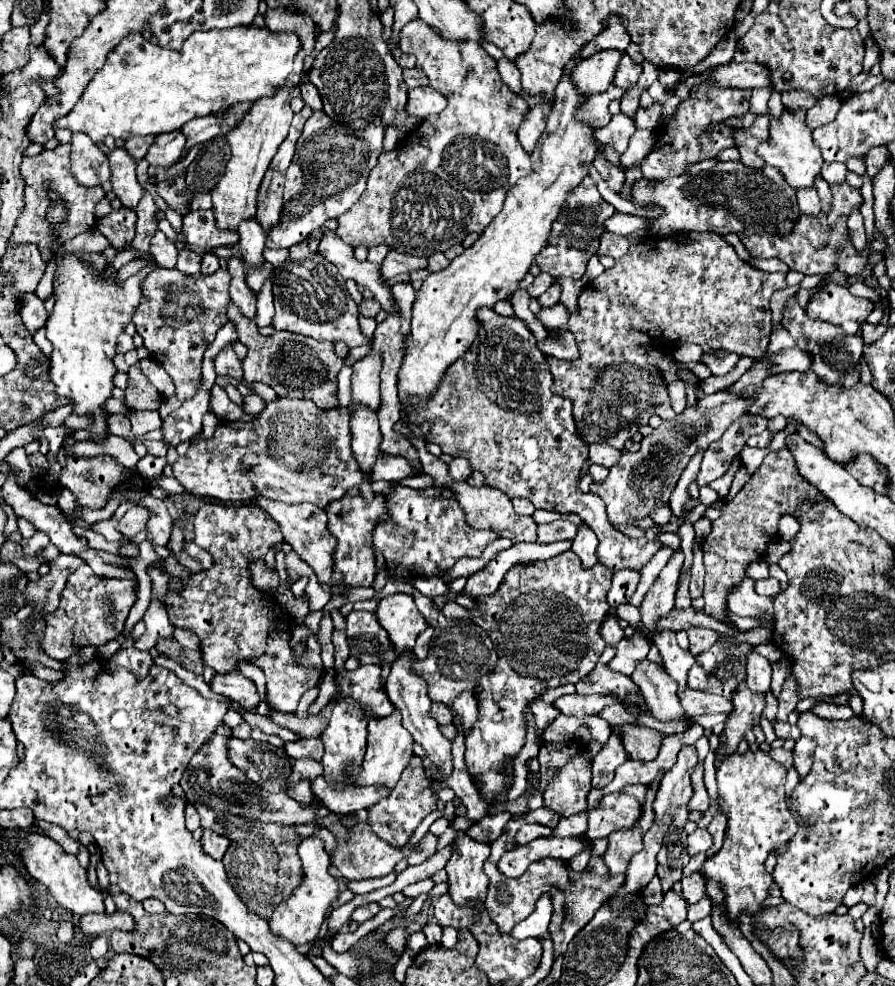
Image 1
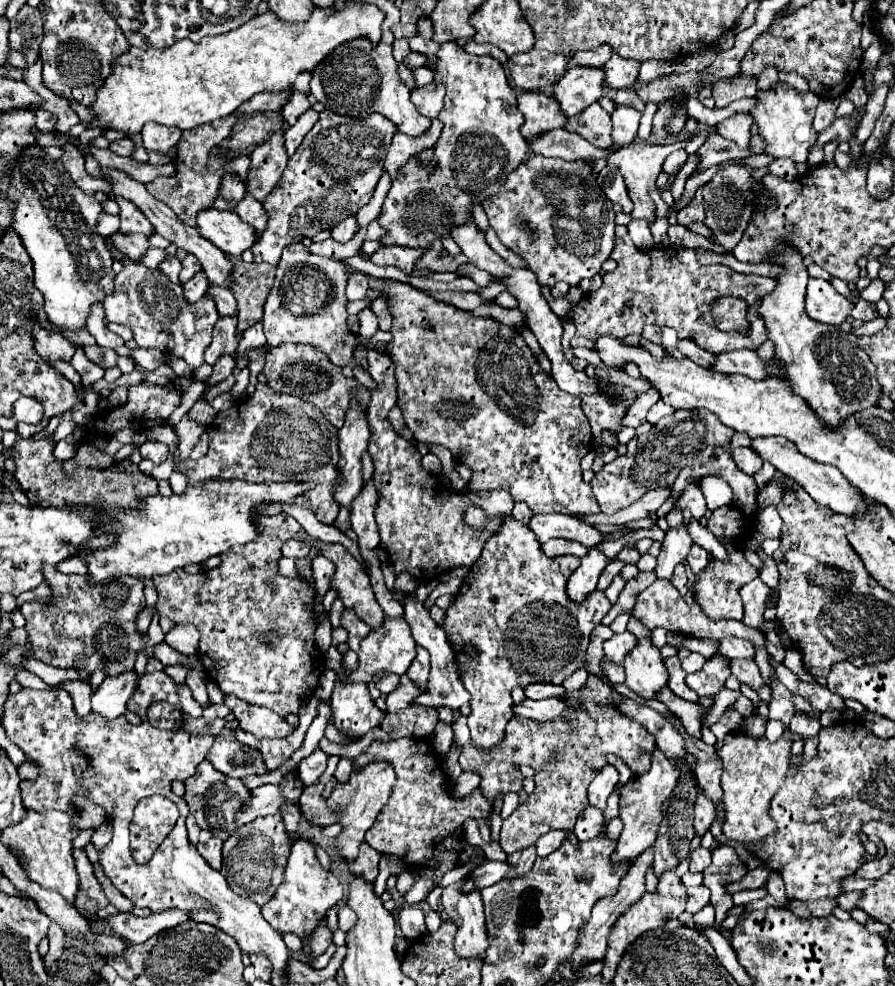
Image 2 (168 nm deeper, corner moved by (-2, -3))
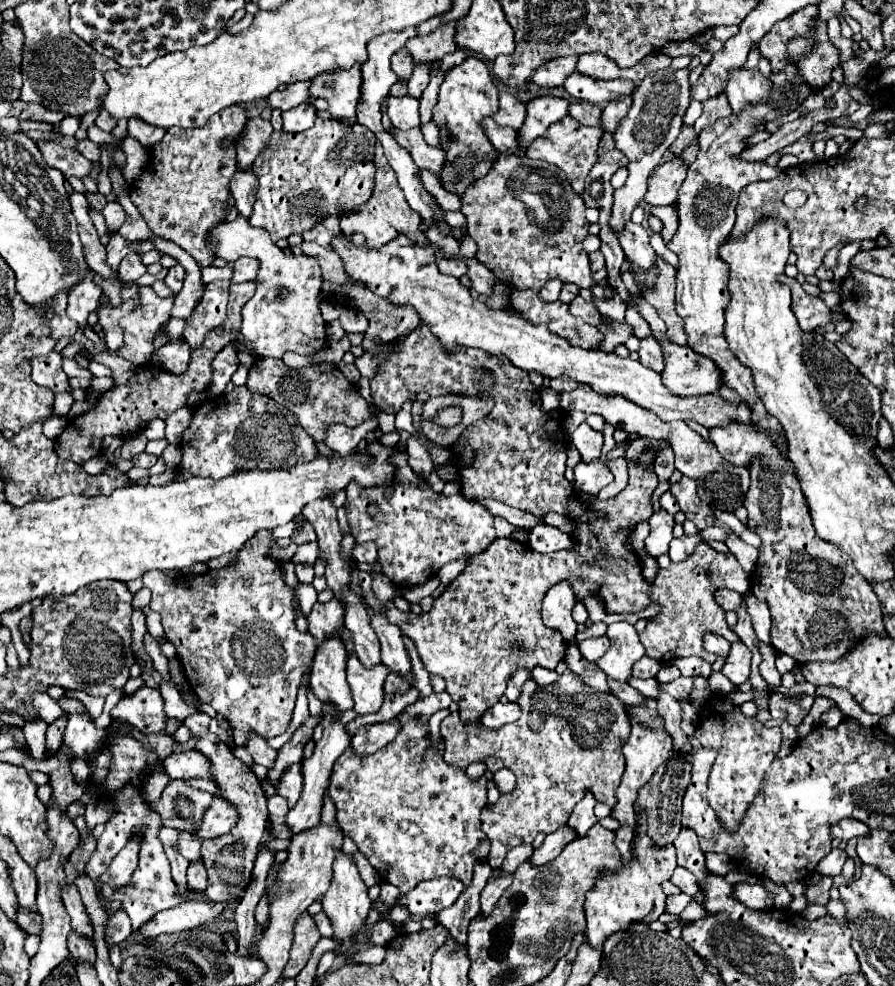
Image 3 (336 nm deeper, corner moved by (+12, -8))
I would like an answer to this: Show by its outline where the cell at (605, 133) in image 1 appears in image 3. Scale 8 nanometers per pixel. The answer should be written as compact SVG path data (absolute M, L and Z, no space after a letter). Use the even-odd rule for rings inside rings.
M621 97L619 101L609 101L603 107L603 117L601 117L601 129L613 133L615 127L619 125L619 121L627 115L631 105L631 97Z

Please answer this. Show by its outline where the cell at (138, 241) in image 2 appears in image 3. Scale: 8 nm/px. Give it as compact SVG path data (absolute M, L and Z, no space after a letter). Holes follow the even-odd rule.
M129 253L119 265L119 279L125 283L135 283L141 275L145 275L147 267L141 261L141 255Z

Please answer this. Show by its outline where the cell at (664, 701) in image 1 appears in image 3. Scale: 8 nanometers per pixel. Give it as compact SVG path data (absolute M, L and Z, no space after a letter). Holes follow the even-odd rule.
M625 621L611 623L607 627L607 637L611 639L609 651L595 661L595 665L605 671L607 677L627 683L631 677L631 667L645 655L634 625Z

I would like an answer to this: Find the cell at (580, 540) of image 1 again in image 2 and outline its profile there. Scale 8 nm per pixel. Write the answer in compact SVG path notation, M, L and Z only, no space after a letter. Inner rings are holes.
M595 546L589 548L589 552L581 558L581 566L571 574L567 582L567 594L571 600L581 602L589 592L597 588L597 580L601 576L601 570L607 566L607 556L597 550Z

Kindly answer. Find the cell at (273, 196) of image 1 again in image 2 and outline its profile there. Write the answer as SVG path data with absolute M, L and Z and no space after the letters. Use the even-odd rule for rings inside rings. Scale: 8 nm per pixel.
M277 130L271 140L257 146L251 154L251 168L247 174L247 192L253 194L261 204L267 194L277 186L287 166L287 154L283 148L283 130Z

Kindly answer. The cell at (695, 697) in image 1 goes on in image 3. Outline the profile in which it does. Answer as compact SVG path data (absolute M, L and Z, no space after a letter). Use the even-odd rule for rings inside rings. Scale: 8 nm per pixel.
M607 679L607 685L609 685L609 691L611 691L619 701L623 701L625 705L639 705L639 703L643 703L643 695L641 695L639 691L635 691L633 687L629 687L627 683L617 685L613 679Z

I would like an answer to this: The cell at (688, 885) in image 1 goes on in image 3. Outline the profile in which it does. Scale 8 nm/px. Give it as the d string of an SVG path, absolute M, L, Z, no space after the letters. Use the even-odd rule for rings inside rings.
M673 895L673 897L667 897L667 905L665 905L665 913L671 913L671 915L679 915L693 899L689 895Z

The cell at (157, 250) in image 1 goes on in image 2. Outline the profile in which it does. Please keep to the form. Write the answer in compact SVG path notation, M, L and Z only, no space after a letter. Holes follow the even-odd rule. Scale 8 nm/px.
M165 256L165 260L159 264L159 270L163 272L163 274L167 274L169 276L169 280L173 280L173 282L179 282L179 272L181 272L181 262L177 260L177 256Z

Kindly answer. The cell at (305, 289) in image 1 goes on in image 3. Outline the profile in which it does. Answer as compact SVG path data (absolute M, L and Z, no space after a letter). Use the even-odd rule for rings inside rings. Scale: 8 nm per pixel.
M241 215L235 221L225 221L211 231L211 247L217 257L235 262L241 257L259 259L257 293L243 307L241 335L253 343L263 357L279 359L285 351L299 355L317 353L327 345L325 321L319 311L323 299L319 263L307 255L285 255L261 227L251 227Z

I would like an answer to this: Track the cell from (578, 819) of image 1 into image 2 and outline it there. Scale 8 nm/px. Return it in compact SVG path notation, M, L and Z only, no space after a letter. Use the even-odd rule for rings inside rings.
M551 830L551 832L547 832L545 836L541 836L539 840L537 840L537 856L547 856L547 854L551 854L551 852L555 852L559 846L561 846L561 842L565 842L567 840L567 836L571 834L573 830Z

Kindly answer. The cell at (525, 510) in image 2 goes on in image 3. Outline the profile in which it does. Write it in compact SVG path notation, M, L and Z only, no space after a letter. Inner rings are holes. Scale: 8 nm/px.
M495 517L495 531L497 531L497 537L511 537L515 527L509 521L505 521L503 517Z

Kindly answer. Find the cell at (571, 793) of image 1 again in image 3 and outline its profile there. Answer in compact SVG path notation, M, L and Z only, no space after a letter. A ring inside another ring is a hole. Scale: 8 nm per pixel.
M565 671L551 685L537 685L533 679L529 679L521 687L519 697L521 697L521 701L517 701L517 703L521 703L521 717L499 729L487 729L480 722L473 724L462 722L458 711L451 712L440 726L441 737L445 741L445 761L449 761L457 767L463 767L463 765L469 765L467 763L469 757L473 757L473 761L475 759L485 761L487 755L493 755L493 757L503 759L507 769L515 771L517 785L515 785L513 793L501 795L495 805L487 805L481 813L483 831L491 841L489 865L493 869L501 865L505 851L509 851L521 843L533 843L537 833L553 833L561 825L565 825L575 803L581 801L585 793L591 793L599 803L607 803L609 807L613 807L617 803L615 791L617 791L617 787L621 783L621 775L625 771L625 759L621 755L621 745L627 741L631 725L629 725L625 705L617 697L613 697L611 693L599 693L599 691L591 689L573 671ZM561 691L571 691L567 695L569 701L563 703L563 713L571 715L571 717L561 717L561 711L559 713L549 711L545 715L545 703L561 703Z

